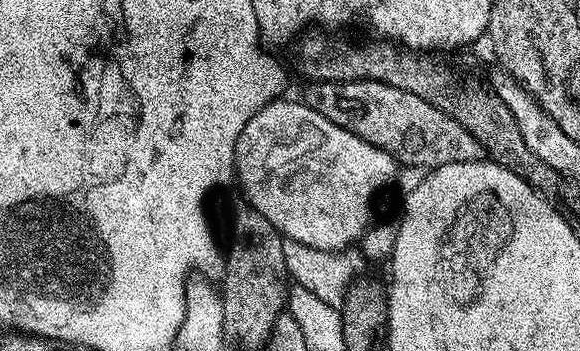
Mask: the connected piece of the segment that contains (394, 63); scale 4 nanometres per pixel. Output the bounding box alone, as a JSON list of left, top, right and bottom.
[294,28,560,196]

